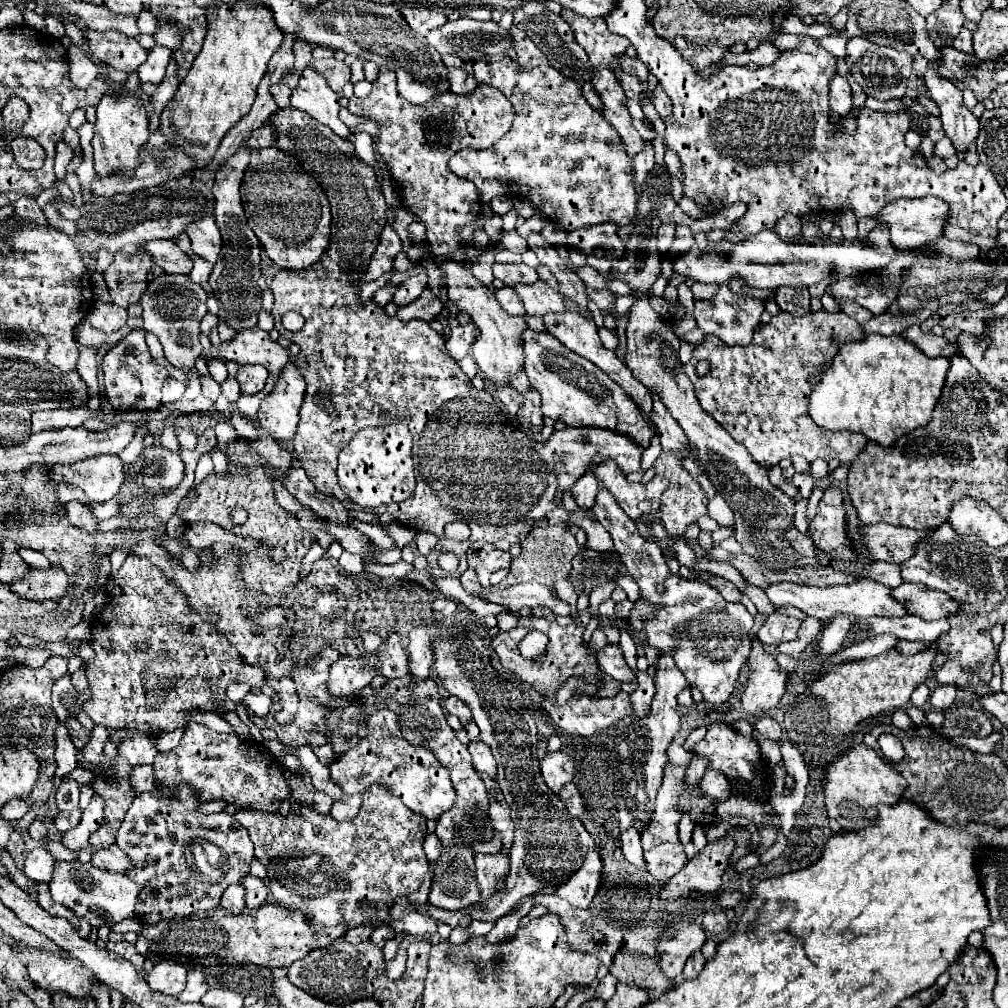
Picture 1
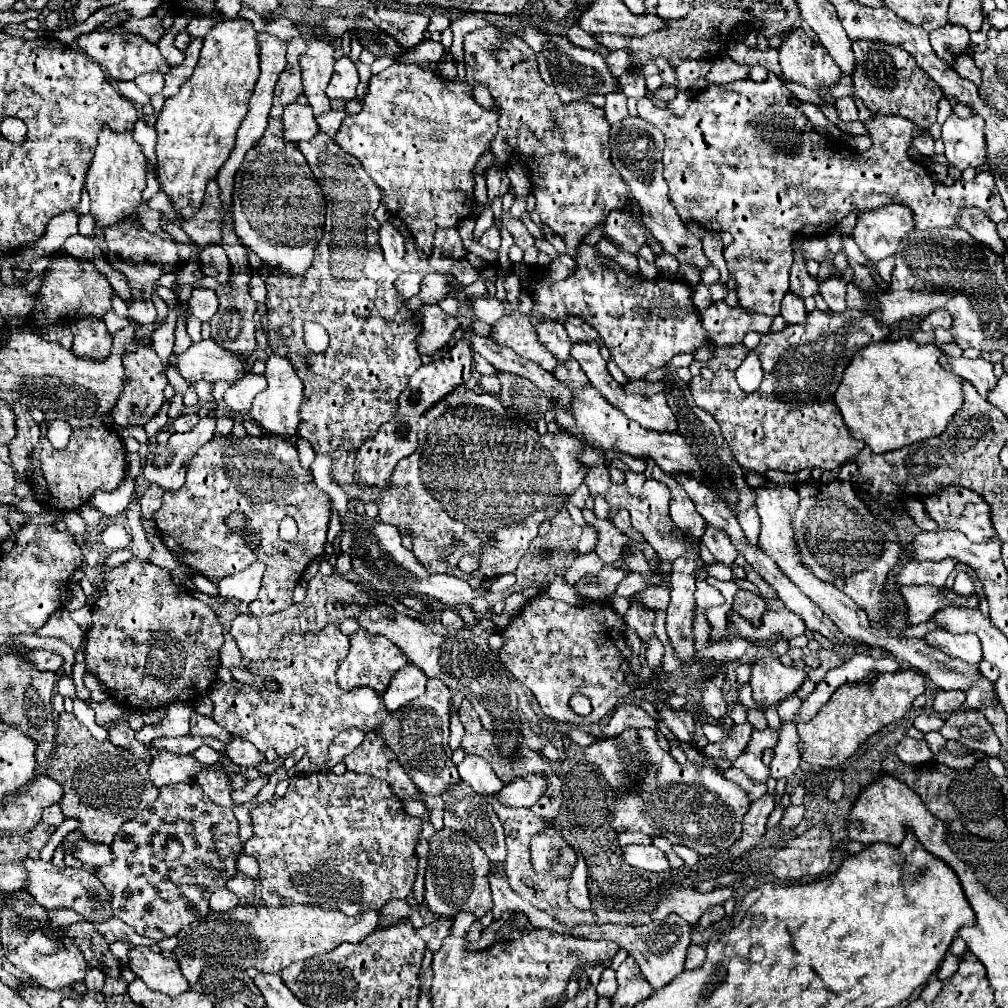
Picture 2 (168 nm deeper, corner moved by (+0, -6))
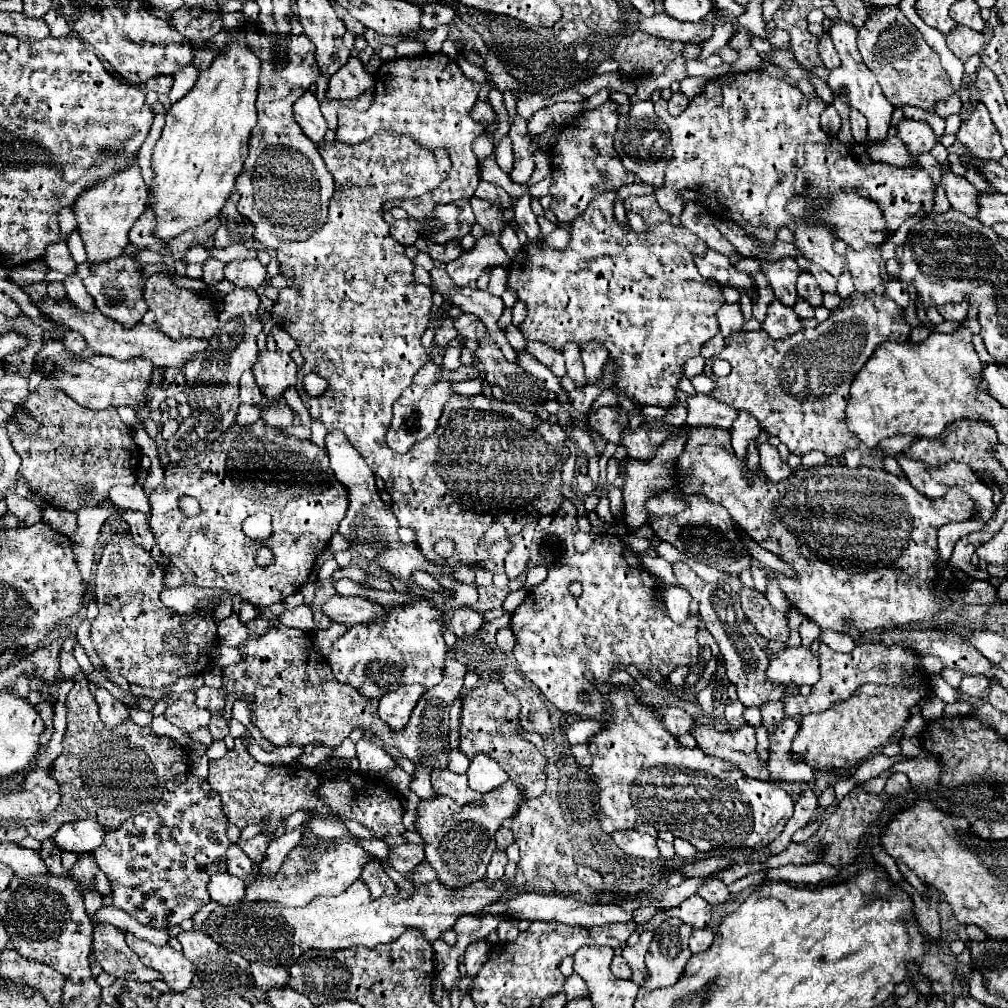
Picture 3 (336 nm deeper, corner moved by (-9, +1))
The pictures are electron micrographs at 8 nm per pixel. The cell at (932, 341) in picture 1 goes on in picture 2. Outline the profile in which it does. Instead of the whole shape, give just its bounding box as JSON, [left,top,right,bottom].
[940,354,996,398]

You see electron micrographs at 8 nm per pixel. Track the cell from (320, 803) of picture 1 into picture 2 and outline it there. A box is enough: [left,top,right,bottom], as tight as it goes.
[208,624,460,794]

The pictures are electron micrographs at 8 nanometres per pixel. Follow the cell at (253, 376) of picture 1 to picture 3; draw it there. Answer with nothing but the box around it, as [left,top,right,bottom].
[239,371,263,405]

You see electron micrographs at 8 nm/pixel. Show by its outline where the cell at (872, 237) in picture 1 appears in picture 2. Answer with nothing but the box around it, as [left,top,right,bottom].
[875,256,895,284]

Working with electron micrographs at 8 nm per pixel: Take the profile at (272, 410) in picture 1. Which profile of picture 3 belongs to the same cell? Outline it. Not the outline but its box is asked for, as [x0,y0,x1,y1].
[253,351,297,403]

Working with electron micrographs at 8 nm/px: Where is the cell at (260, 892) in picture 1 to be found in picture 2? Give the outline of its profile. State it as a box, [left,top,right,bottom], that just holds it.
[226,872,256,902]

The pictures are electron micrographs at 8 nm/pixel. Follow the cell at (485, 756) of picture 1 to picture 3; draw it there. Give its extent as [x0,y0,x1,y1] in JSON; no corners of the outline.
[467,755,509,793]

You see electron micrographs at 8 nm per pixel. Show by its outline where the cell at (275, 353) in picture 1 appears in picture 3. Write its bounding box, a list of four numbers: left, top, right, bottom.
[39,297,209,369]

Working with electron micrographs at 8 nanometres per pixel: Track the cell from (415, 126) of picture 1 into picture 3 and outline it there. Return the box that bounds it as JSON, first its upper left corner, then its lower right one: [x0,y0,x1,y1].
[337,53,485,221]

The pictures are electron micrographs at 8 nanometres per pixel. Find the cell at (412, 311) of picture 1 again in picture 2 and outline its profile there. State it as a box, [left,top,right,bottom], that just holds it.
[418,304,460,357]

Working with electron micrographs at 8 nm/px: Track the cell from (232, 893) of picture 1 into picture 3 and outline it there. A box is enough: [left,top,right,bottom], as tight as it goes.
[207,873,245,905]

